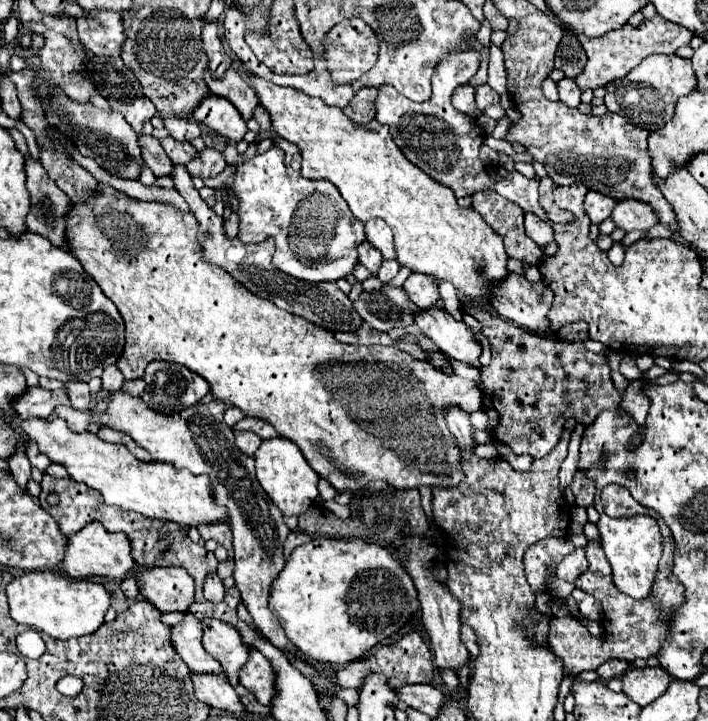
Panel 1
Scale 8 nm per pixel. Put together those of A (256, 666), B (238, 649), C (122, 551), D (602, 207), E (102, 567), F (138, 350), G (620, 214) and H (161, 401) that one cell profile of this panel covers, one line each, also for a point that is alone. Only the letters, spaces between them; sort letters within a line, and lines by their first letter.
A
B
C E
D
F
G
H

